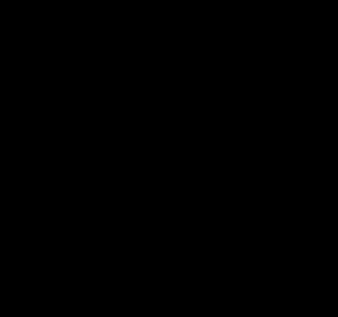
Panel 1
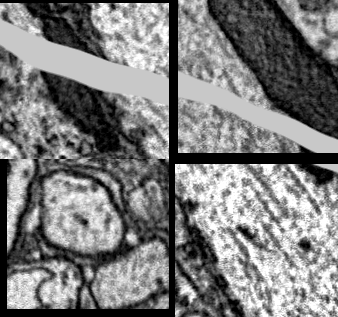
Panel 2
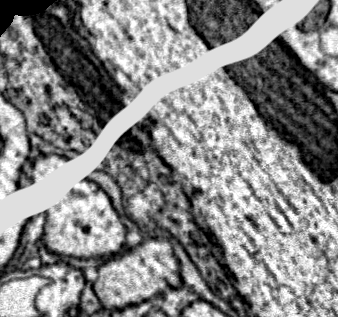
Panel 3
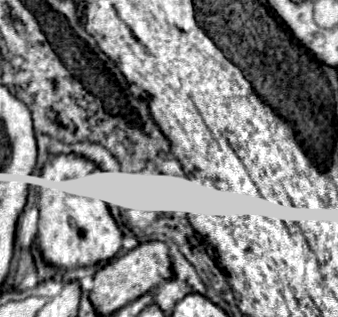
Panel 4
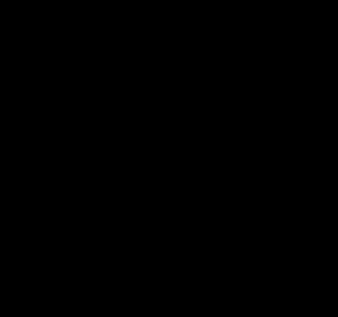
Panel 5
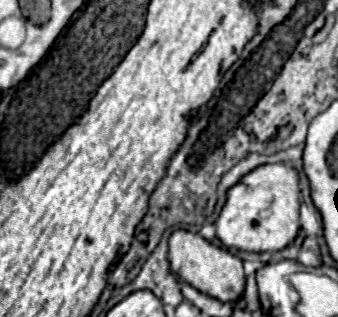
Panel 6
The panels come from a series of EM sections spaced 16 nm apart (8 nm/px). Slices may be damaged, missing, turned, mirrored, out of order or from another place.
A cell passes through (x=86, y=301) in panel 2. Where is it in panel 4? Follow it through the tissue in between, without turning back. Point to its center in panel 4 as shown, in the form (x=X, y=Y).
(x=86, y=316)

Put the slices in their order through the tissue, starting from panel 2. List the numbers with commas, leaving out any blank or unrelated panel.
2, 3, 4, 6

